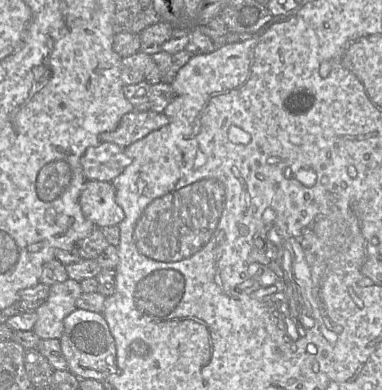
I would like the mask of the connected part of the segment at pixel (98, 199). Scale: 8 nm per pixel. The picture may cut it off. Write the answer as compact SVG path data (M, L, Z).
M87 180L79 203L84 216L98 228L119 225L125 218L123 209L116 201L115 187L111 182Z

